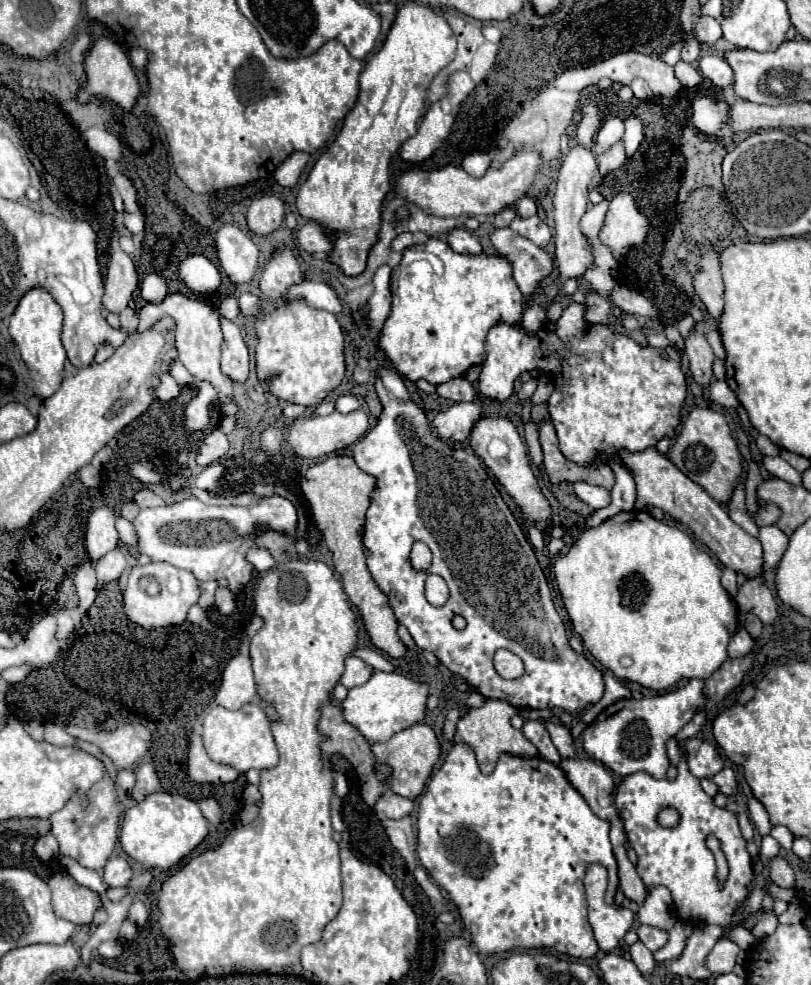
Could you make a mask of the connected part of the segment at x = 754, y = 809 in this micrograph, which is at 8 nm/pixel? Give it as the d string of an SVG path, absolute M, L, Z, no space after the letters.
M751 795L747 807L749 807L749 815L751 815L753 823L757 825L757 831L759 831L761 835L769 835L769 831L771 831L771 823L769 823L769 815L767 815L763 803L759 803L759 799L755 799L755 797Z

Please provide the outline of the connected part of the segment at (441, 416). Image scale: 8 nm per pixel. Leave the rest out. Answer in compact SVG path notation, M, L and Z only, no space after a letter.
M455 403L447 411L441 411L433 419L433 429L441 439L463 441L469 437L473 423L483 415L477 403Z

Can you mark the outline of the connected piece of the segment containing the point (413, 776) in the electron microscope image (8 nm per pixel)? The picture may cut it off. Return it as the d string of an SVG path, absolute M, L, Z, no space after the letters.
M425 723L411 725L399 733L395 733L391 739L387 739L383 743L381 741L371 743L371 751L375 755L375 765L391 767L391 775L387 777L387 789L401 797L407 797L407 799L415 799L421 795L421 791L431 775L431 769L437 763L439 753L441 753L439 741L437 741L433 729Z

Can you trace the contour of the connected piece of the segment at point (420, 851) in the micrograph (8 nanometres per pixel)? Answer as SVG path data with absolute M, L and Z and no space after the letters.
M453 745L443 767L431 777L421 797L417 825L417 855L429 875L457 905L481 957L505 953L507 949L553 949L575 959L597 955L599 945L587 919L581 879L591 863L603 863L608 871L605 901L614 904L619 878L609 843L609 823L587 807L587 801L571 787L557 765L545 759L501 755L495 771L483 775L473 749L467 745Z

